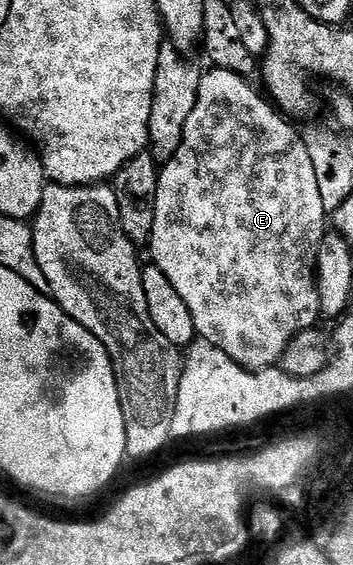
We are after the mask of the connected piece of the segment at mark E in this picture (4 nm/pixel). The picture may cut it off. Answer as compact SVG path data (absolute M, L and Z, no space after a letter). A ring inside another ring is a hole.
M208 69L200 79L198 87L198 103L194 103L194 111L190 111L190 119L186 119L186 131L182 135L182 143L176 154L163 162L158 179L158 191L154 203L154 223L152 227L151 264L156 265L170 279L174 291L182 295L182 303L190 307L190 319L194 319L196 336L201 341L214 343L218 351L226 351L234 363L243 369L271 369L279 362L286 347L302 331L313 328L316 320L321 320L320 300L316 286L316 252L326 236L326 212L323 209L321 192L318 191L317 176L314 175L313 164L306 143L301 137L301 130L292 125L285 114L281 113L267 96L256 94L257 86L245 81L234 71Z

